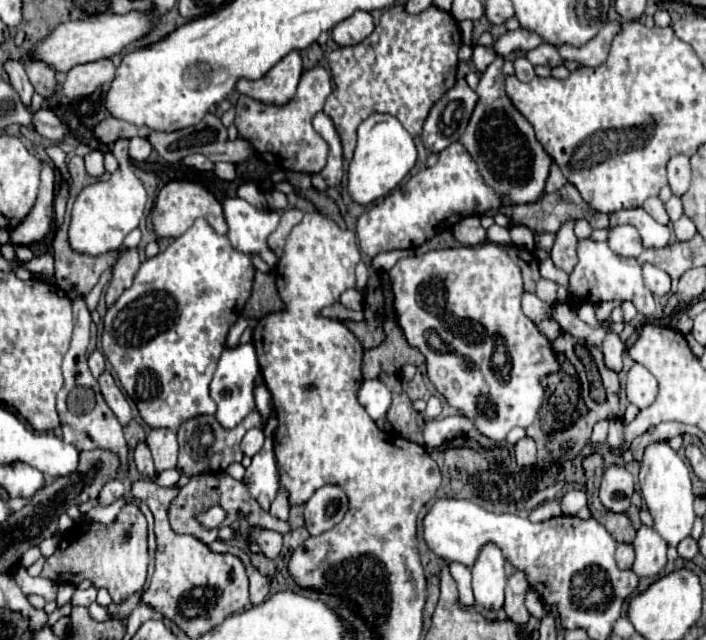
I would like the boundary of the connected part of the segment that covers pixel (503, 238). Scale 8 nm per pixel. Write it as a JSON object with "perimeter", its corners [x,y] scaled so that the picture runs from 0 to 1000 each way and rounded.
{"perimeter":[[[698,348],[698,352],[690,358],[690,373],[693,373],[695,380],[704,380],[704,383],[724,383],[721,358],[718,358],[718,355],[707,355],[704,348]]]}

